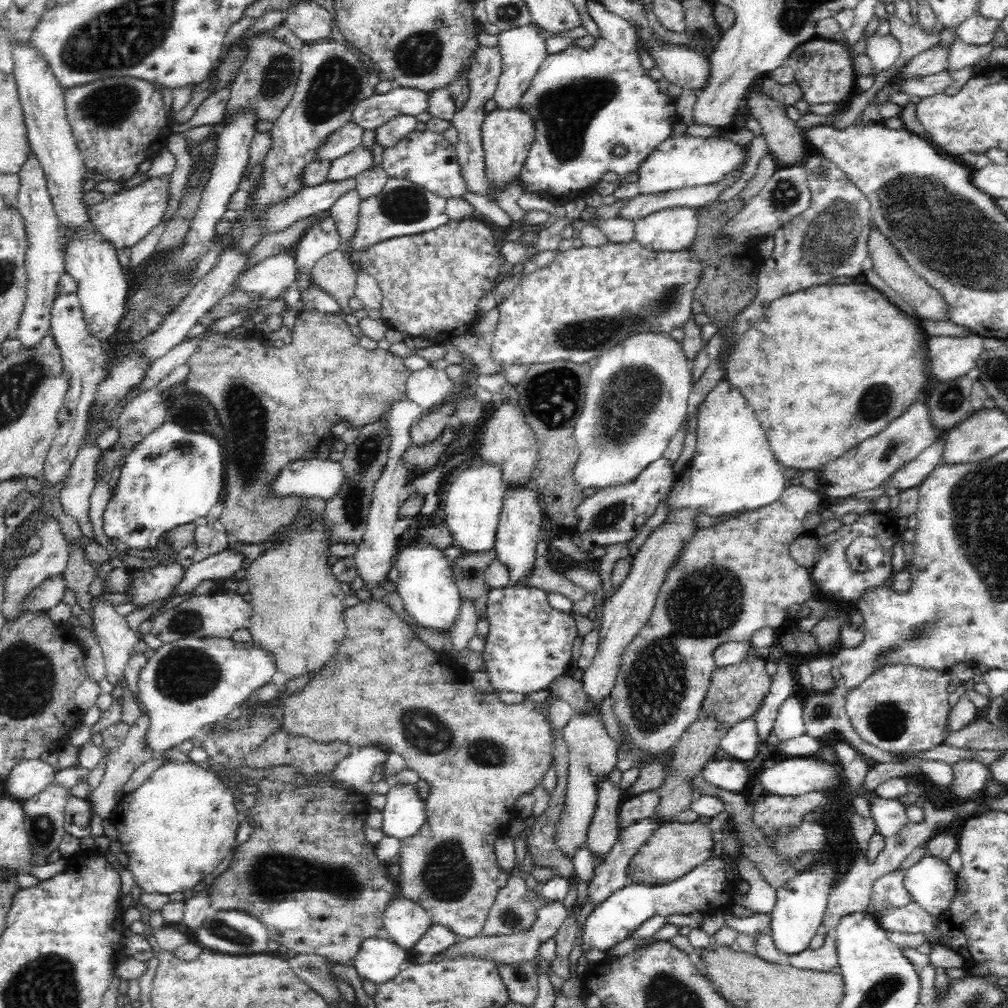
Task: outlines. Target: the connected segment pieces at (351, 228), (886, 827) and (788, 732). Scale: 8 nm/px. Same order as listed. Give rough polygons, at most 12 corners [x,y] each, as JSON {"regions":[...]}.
{"regions":[[[348,189],[327,212],[338,228],[344,252],[356,232],[362,197]],[[874,798],[876,832],[896,834],[909,821],[899,799]],[[803,698],[784,701],[773,724],[779,742],[805,734]]]}

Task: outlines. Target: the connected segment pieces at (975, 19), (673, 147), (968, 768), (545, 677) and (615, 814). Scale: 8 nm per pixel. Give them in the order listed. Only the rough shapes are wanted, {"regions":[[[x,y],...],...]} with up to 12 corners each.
{"regions":[[[976,13],[960,24],[956,36],[984,46],[996,38],[1000,22]],[[728,130],[668,137],[641,164],[639,194],[720,184],[744,168]],[[976,759],[950,763],[950,792],[964,801],[984,792],[991,770]],[[530,586],[492,588],[480,653],[496,694],[548,690],[574,617]],[[604,778],[585,844],[604,862],[618,840],[622,791]]]}

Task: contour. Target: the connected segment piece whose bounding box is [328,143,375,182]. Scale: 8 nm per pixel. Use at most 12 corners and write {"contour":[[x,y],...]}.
{"contour":[[360,143],[330,164],[328,180],[354,178],[374,164],[374,152]]}

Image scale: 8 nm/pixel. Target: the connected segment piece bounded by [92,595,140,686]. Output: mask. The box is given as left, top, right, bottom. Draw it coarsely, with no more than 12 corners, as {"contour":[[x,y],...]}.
{"contour":[[100,595],[92,617],[115,686],[140,634]]}

